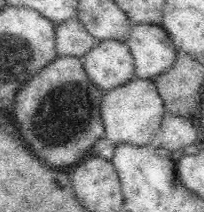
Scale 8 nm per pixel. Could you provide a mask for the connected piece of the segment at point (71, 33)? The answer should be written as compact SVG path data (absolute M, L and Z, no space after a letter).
M74 16L61 22L55 28L56 33L56 56L74 56L83 58L98 40L94 38L85 26Z

